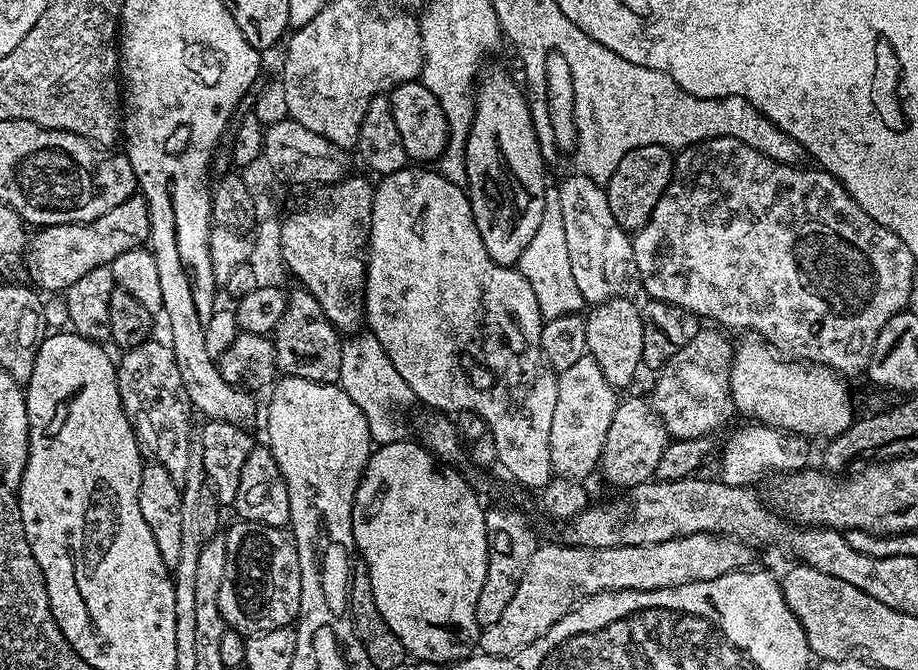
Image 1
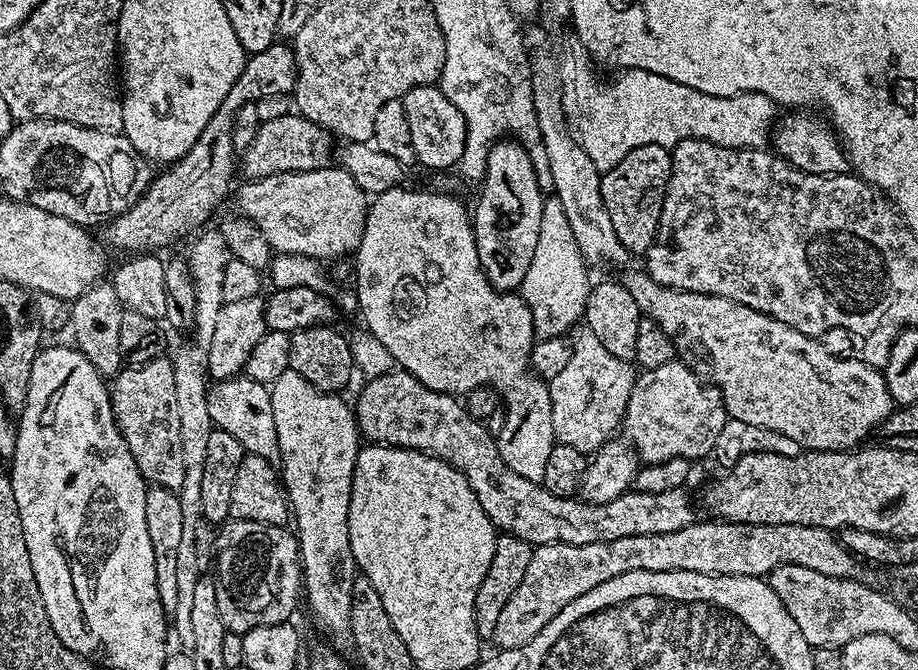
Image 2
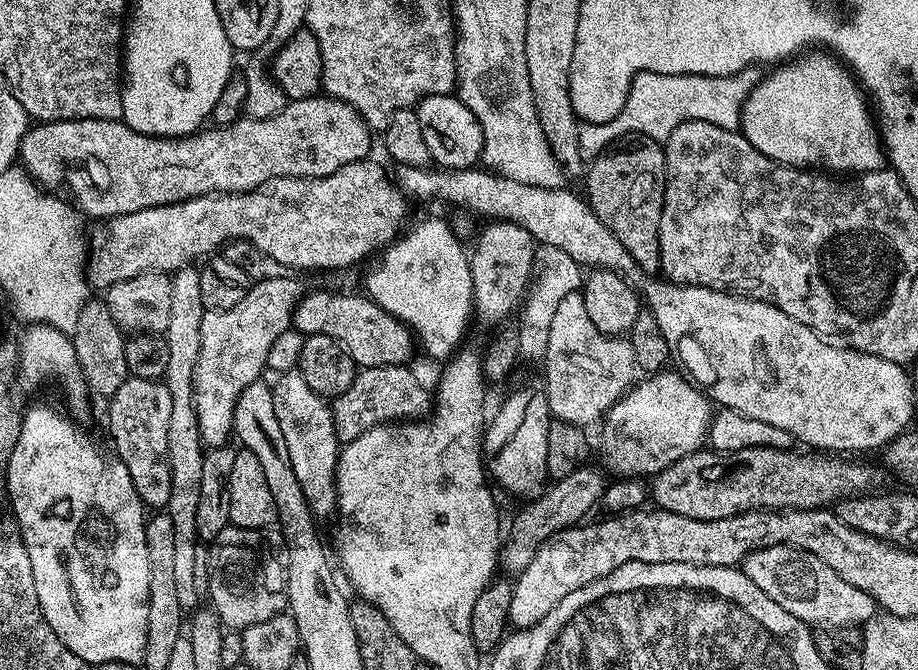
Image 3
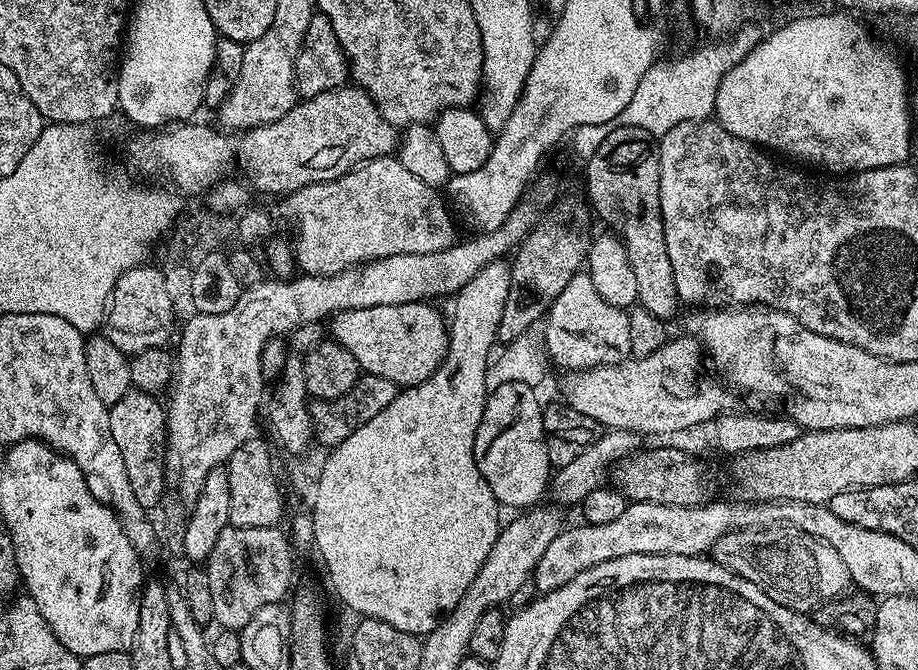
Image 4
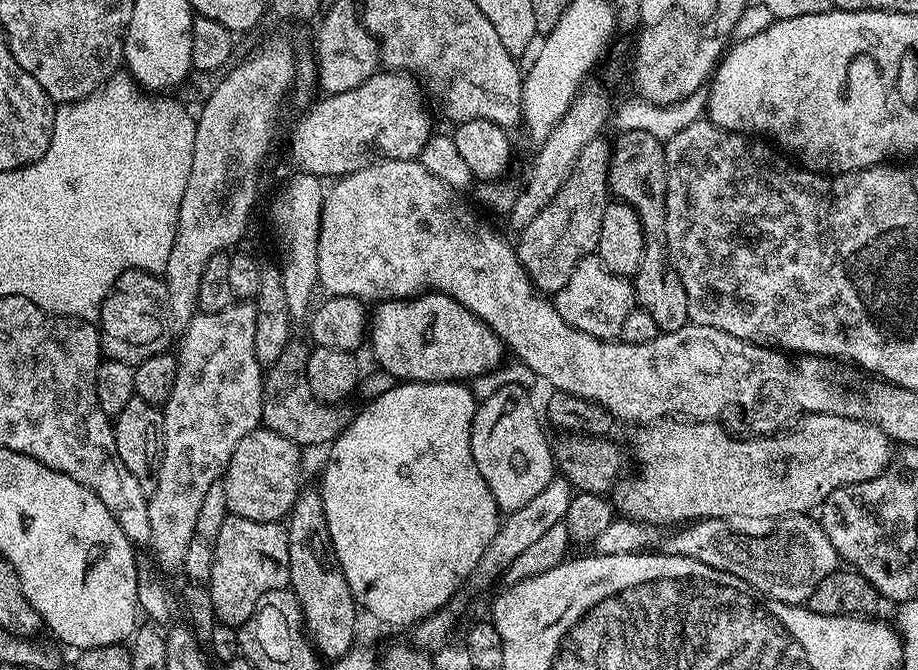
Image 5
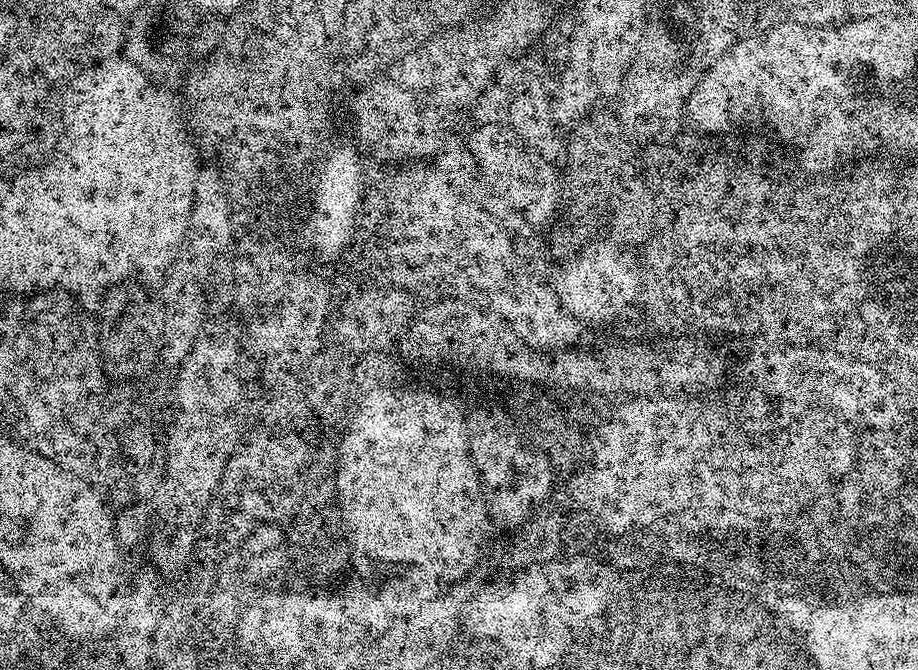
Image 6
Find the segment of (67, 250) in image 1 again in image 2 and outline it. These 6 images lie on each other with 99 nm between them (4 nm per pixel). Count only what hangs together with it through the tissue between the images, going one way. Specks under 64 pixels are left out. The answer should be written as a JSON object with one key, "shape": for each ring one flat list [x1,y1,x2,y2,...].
{"shape":[[283,42,271,44,266,50,253,52,244,61,242,74,230,86,230,92,222,100,218,110,214,110,214,118,206,122,206,130,194,142,194,146,177,163,155,177,145,192,120,216,115,217,107,225,108,236,118,248,136,248,132,250,144,250,150,244,160,244,167,238,167,228,176,228,182,224,200,224,212,212,212,206,222,201,228,194,228,187,232,184,232,123,236,120,236,114,242,106,255,104,261,96,287,97,296,87,296,54,291,47,288,48]]}

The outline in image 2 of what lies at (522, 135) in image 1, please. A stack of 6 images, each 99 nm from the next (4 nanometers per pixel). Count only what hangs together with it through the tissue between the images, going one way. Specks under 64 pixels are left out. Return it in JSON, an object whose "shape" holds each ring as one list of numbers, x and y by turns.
{"shape":[[498,142,488,152,488,165,484,167,484,175,480,188,480,202,474,208,474,231,476,249,482,262,482,270,495,288,502,292,519,289,520,283,526,278,526,270,530,270,530,258,534,258,534,246,538,243,539,227,542,225,542,210,545,193,540,193,541,177,536,174,528,152,519,143]]}

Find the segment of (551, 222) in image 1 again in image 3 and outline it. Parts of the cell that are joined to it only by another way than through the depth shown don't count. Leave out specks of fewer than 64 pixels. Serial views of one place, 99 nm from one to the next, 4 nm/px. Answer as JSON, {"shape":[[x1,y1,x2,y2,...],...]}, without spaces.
{"shape":[[540,244,536,249,535,267,538,269,538,275,523,301,524,321,518,328,518,335,520,337,520,356,524,360,540,362,543,361,546,346,550,342,550,321,553,320,554,313,558,311,558,302,562,302,562,298,566,298,566,294,581,291,582,265,574,258,570,258,570,254,566,254,566,250,558,250,558,246]]}

